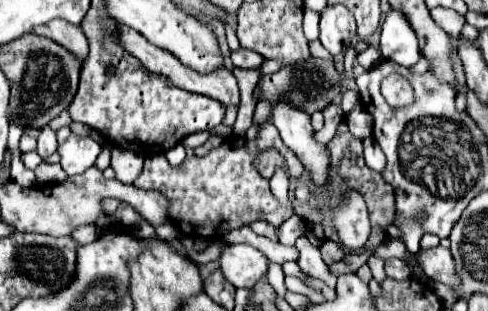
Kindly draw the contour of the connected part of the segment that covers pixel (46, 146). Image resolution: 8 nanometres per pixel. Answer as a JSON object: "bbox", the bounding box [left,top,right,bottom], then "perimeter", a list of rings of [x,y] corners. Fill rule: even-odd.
{"bbox":[37,126,57,160],"perimeter":[[[45,126],[45,128],[41,130],[41,136],[37,138],[37,154],[39,154],[43,160],[47,160],[55,150],[57,150],[55,132],[53,132],[49,126]]]}

